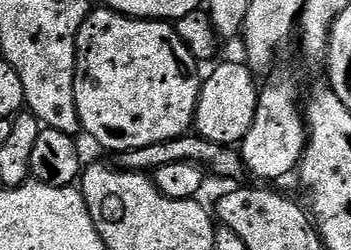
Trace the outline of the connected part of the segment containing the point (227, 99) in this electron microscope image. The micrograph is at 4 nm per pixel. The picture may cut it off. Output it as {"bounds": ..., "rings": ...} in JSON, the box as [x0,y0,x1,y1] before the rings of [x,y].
{"bounds":[195,60,259,145],"rings":[[[229,60],[226,64],[219,65],[210,76],[206,75],[201,82],[195,132],[216,144],[240,145],[241,139],[255,122],[259,95],[258,77],[248,63],[240,63]]]}

